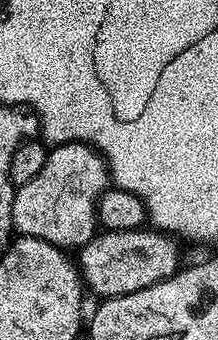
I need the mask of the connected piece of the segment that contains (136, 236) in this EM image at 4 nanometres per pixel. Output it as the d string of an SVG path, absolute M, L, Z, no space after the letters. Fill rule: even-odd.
M150 227L132 231L102 231L76 253L76 266L85 288L99 293L99 298L119 297L152 283L160 283L165 277L178 272L178 249L167 234ZM171 241L171 242L170 242Z

